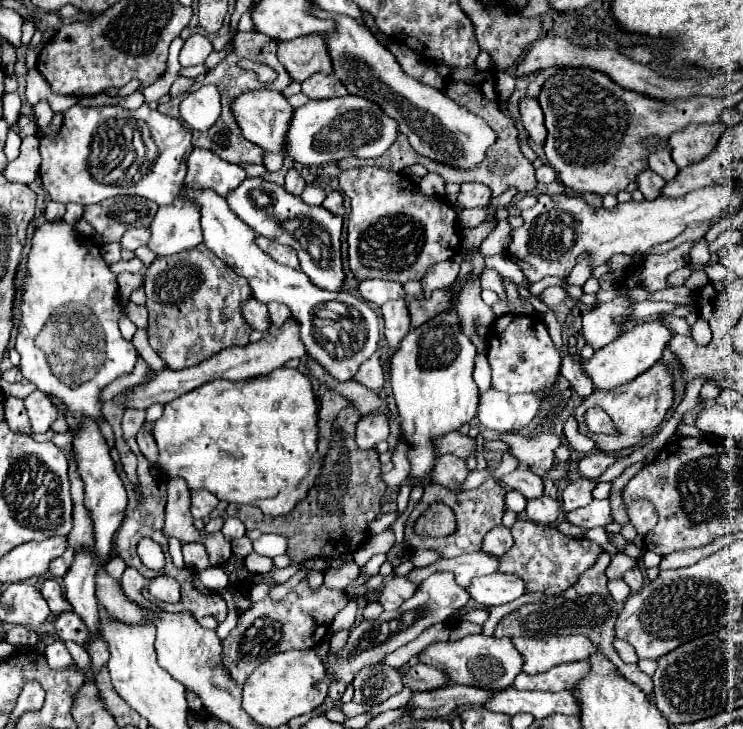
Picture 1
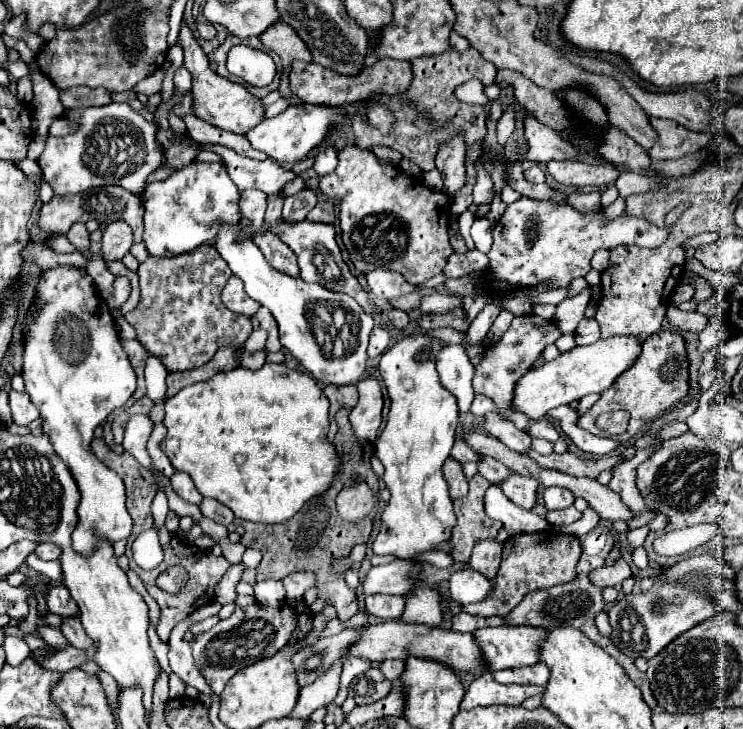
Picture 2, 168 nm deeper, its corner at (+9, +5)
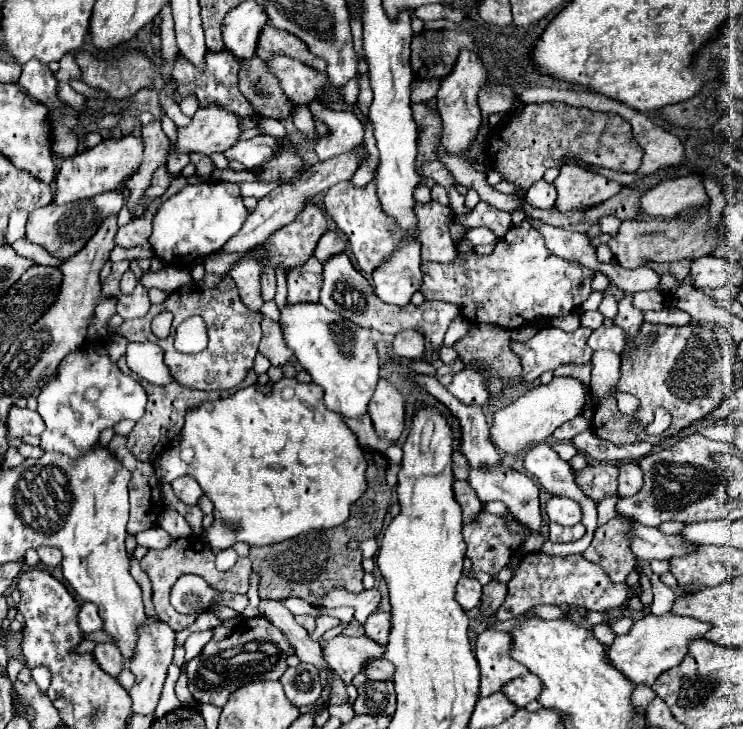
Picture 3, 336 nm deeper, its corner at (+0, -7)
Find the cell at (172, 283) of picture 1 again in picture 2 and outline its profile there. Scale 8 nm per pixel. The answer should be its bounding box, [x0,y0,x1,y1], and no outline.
[125,244,251,372]

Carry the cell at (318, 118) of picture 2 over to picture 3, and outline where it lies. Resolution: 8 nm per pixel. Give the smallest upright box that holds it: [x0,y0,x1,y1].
[222,136,280,168]

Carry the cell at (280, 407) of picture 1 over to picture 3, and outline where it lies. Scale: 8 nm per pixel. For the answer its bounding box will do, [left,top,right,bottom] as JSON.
[156,378,368,550]

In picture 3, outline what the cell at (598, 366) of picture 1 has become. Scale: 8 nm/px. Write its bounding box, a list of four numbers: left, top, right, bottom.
[490,378,586,454]

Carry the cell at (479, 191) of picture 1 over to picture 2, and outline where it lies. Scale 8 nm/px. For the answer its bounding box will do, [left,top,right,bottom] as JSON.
[435,138,467,196]

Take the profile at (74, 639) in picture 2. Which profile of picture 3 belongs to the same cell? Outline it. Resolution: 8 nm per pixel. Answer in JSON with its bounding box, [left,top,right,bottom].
[94,644,126,676]

